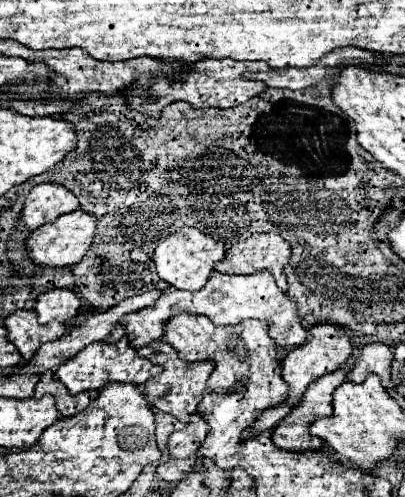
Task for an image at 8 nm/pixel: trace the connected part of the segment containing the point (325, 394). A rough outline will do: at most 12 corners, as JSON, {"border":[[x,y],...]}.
{"border":[[346,368],[308,386],[276,428],[272,442],[294,452],[318,450],[314,420],[332,414],[332,392],[348,378]]}

